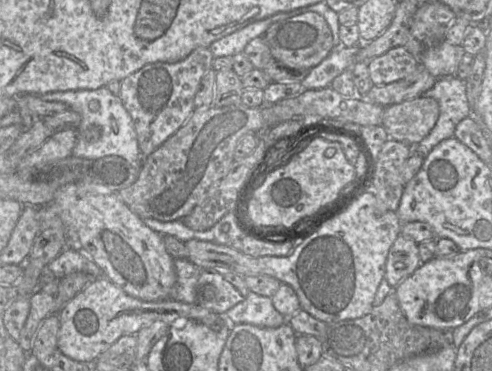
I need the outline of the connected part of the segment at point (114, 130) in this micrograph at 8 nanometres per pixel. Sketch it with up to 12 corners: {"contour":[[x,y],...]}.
{"contour":[[107,86],[39,95],[81,115],[72,156],[142,162],[133,120]]}

